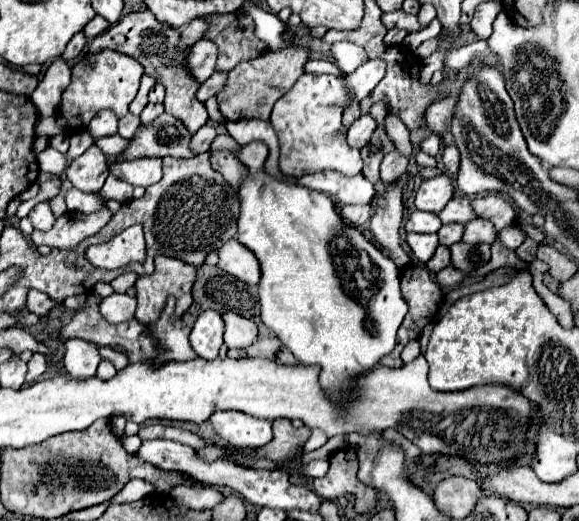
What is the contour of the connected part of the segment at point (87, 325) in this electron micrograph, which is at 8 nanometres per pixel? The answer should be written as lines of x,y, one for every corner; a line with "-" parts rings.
89,293
87,295
87,301
85,305
73,315
73,319
61,329
61,341
63,337
71,339
71,337
79,337
79,339
87,339
87,341
93,341
101,347
113,347
121,353
127,355
129,363
137,363
137,361
147,361
151,357
155,357
155,345
153,345
153,339
147,337
145,333
145,325
141,325
139,321
131,319
131,321
125,321
125,323
119,323
119,325
113,325
109,321
105,321
99,313
99,303
101,303
101,295
99,293

